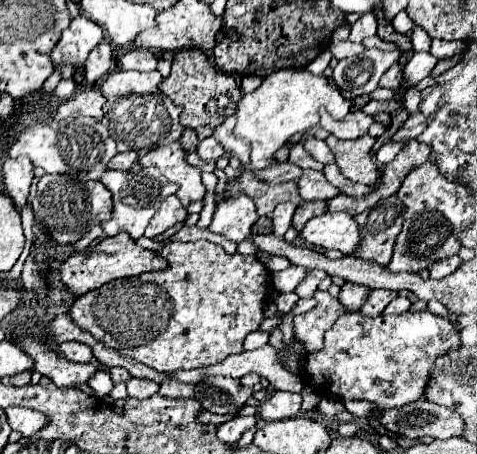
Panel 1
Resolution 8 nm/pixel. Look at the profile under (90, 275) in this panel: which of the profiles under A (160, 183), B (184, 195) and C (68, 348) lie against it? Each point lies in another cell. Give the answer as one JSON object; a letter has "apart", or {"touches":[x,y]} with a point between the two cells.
{"A":{"touches":[125,232]},"B":"apart","C":"apart"}

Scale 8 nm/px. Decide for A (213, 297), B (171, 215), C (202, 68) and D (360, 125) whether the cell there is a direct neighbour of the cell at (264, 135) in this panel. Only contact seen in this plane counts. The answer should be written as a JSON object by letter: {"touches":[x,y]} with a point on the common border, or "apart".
{"A":"apart","B":"apart","C":{"touches":[237,105]},"D":{"touches":[330,115]}}

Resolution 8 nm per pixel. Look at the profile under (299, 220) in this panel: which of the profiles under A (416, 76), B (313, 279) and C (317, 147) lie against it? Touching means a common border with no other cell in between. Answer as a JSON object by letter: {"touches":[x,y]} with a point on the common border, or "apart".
{"A":"apart","B":"apart","C":"apart"}

